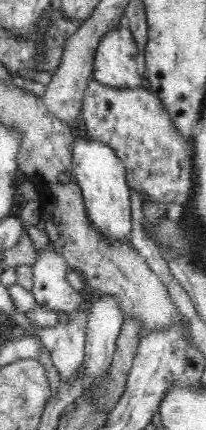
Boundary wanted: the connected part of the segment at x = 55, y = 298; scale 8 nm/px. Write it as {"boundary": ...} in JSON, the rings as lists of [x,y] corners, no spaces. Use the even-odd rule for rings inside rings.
{"boundary":[[[20,219],[22,229],[27,232],[30,237],[32,249],[36,251],[36,261],[31,264],[33,272],[33,285],[31,292],[35,297],[38,304],[48,307],[60,316],[68,316],[70,311],[77,309],[77,306],[81,303],[81,296],[74,290],[74,287],[68,281],[68,271],[71,269],[67,262],[64,253],[60,253],[56,246],[52,244],[52,239],[45,229],[38,229],[38,226],[23,226],[23,220]]]}

